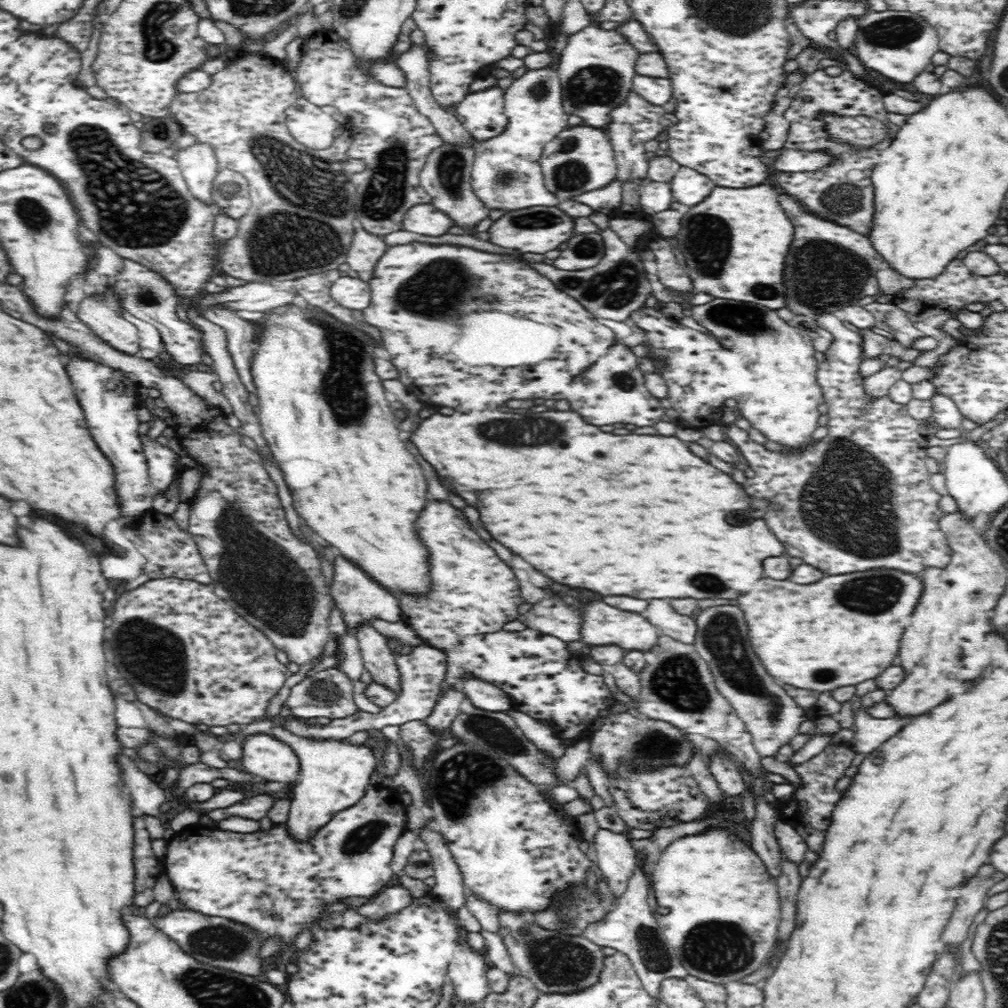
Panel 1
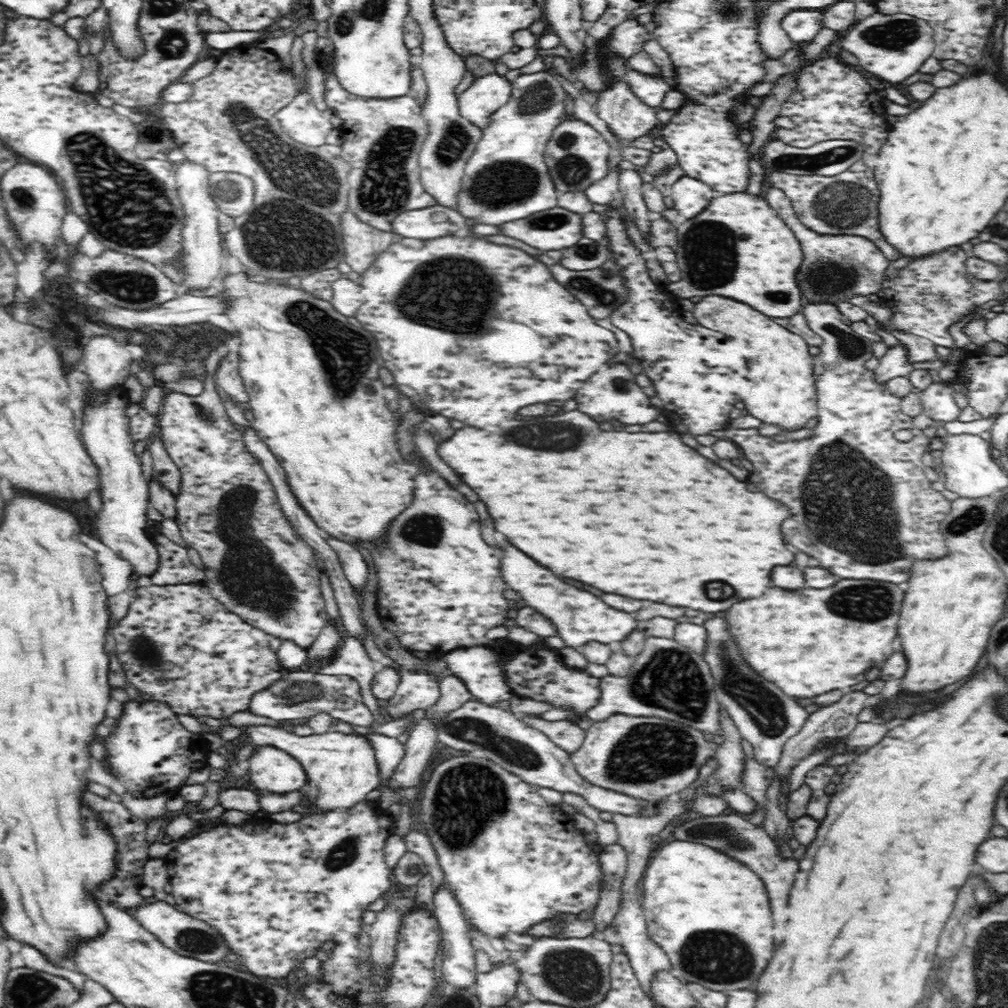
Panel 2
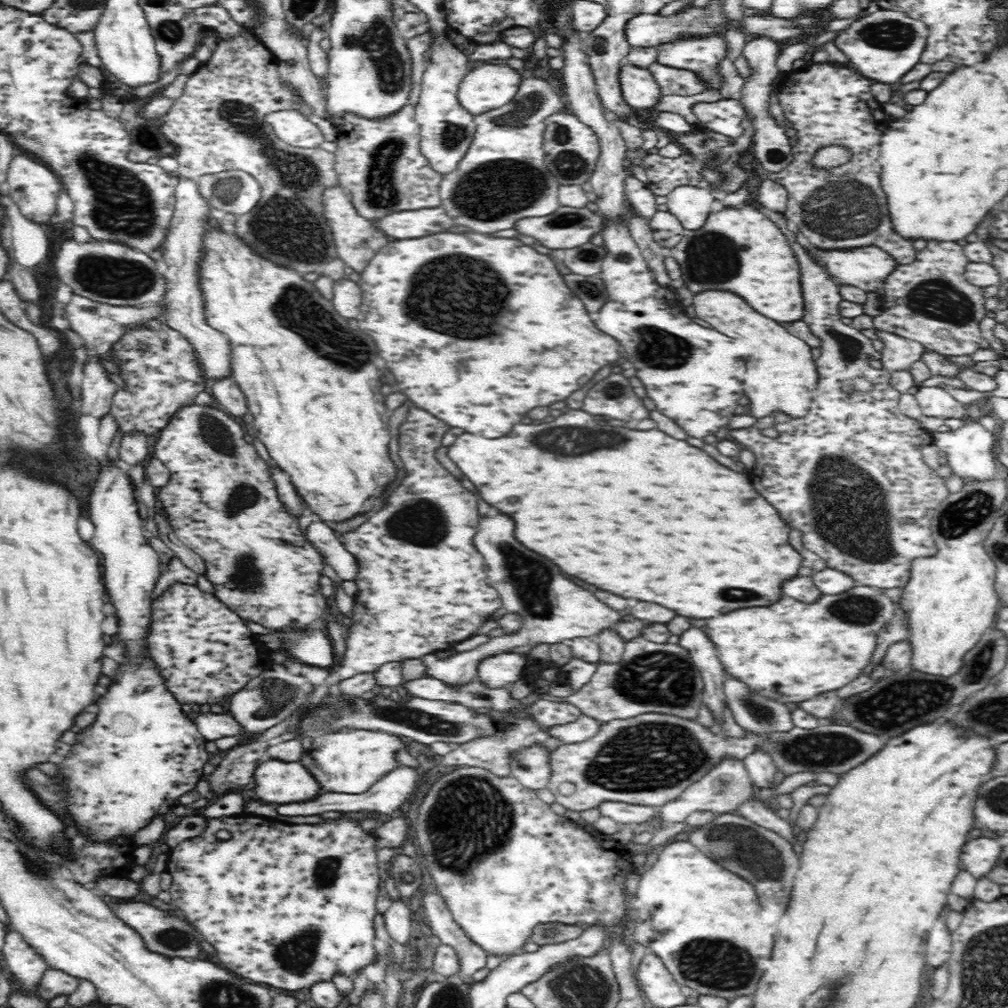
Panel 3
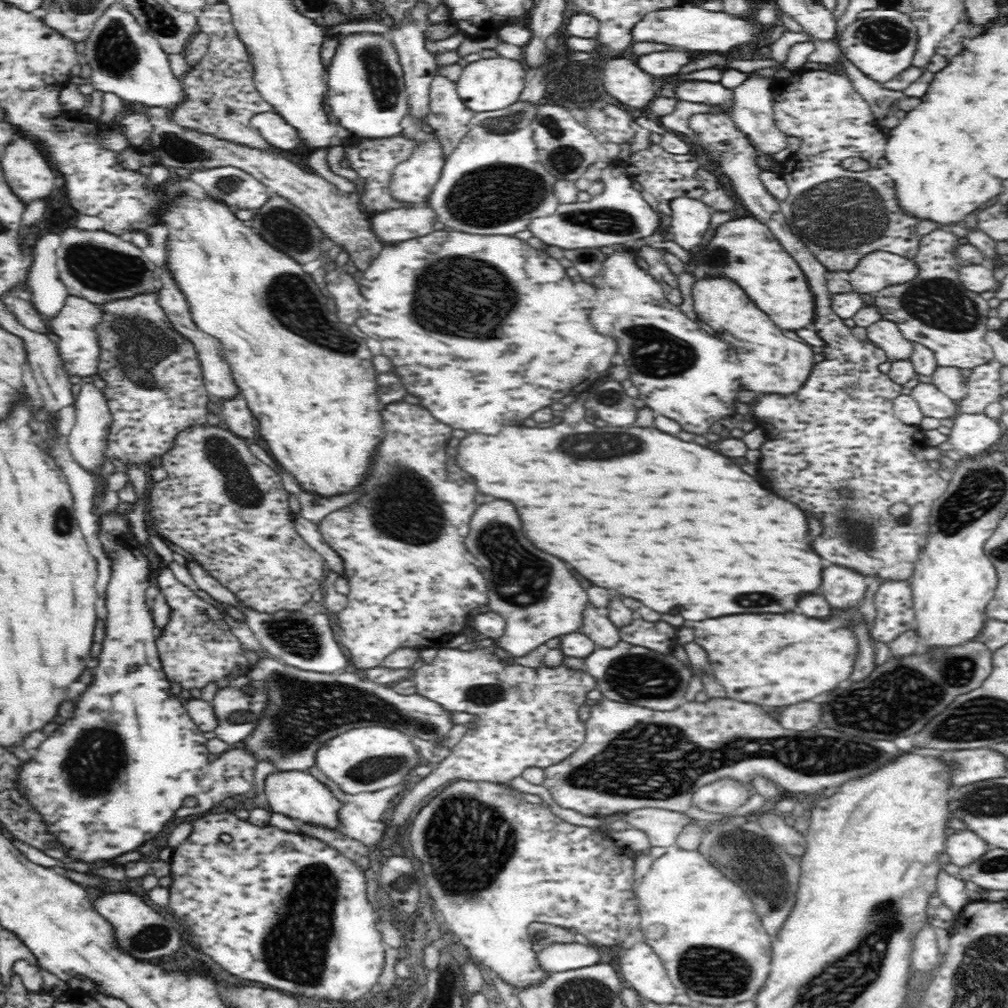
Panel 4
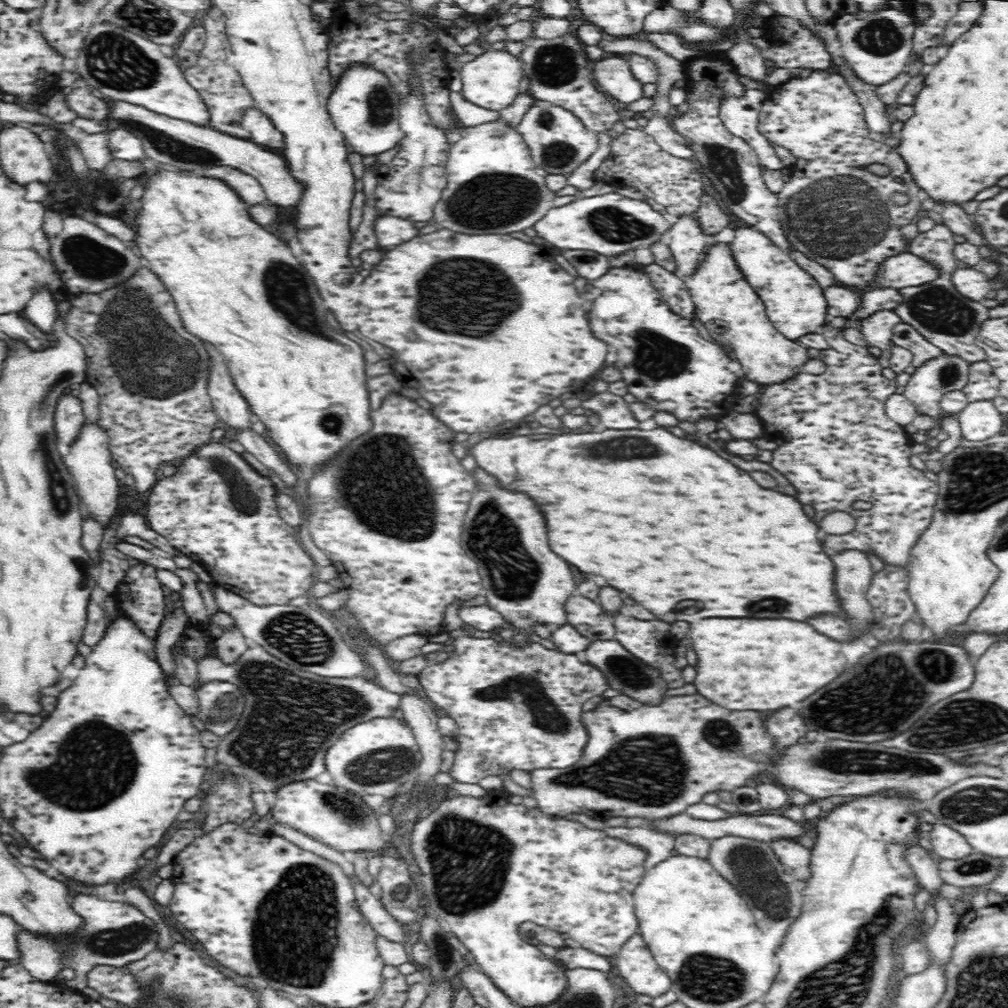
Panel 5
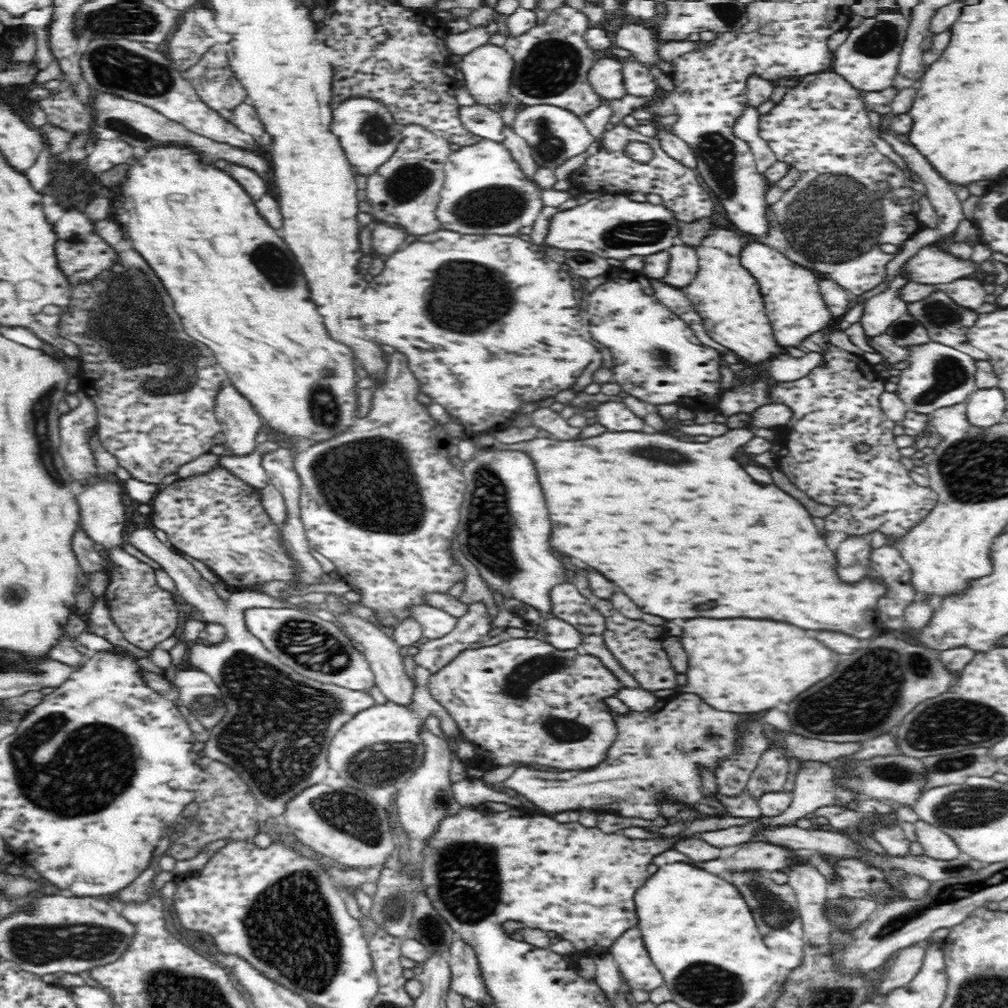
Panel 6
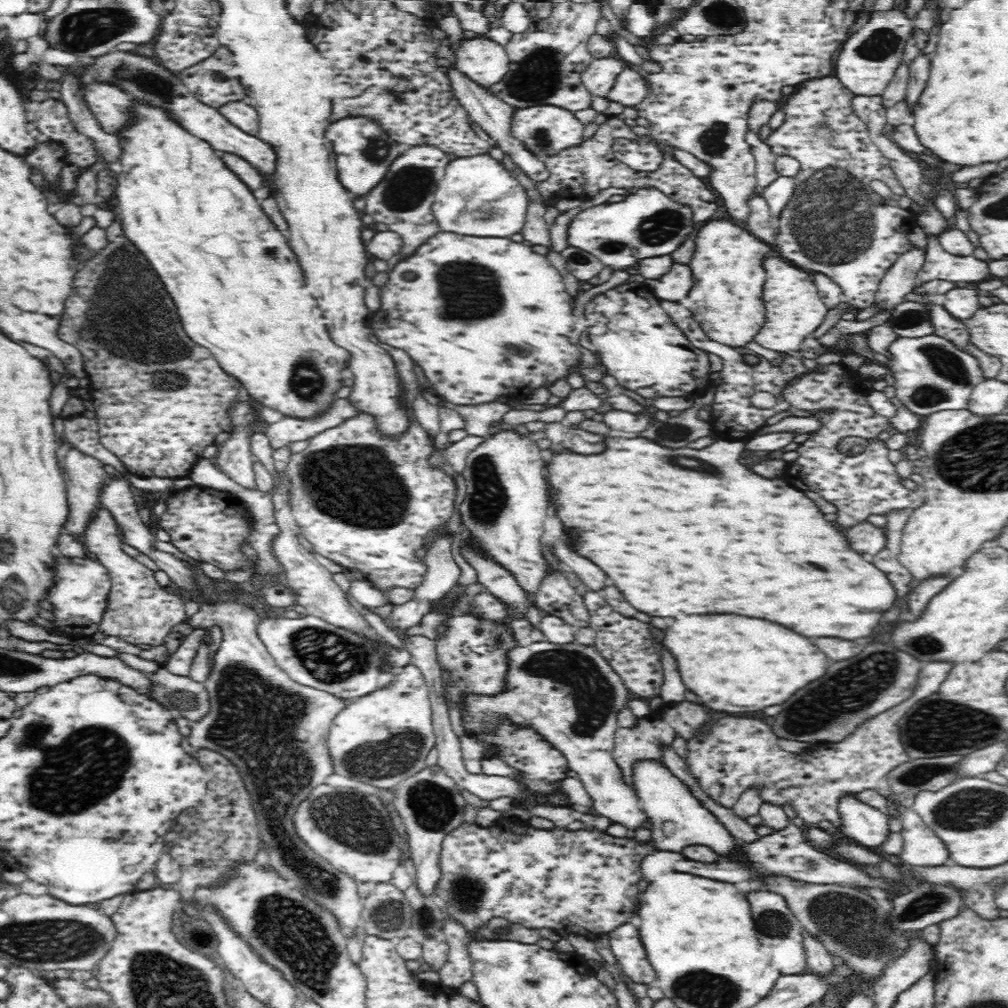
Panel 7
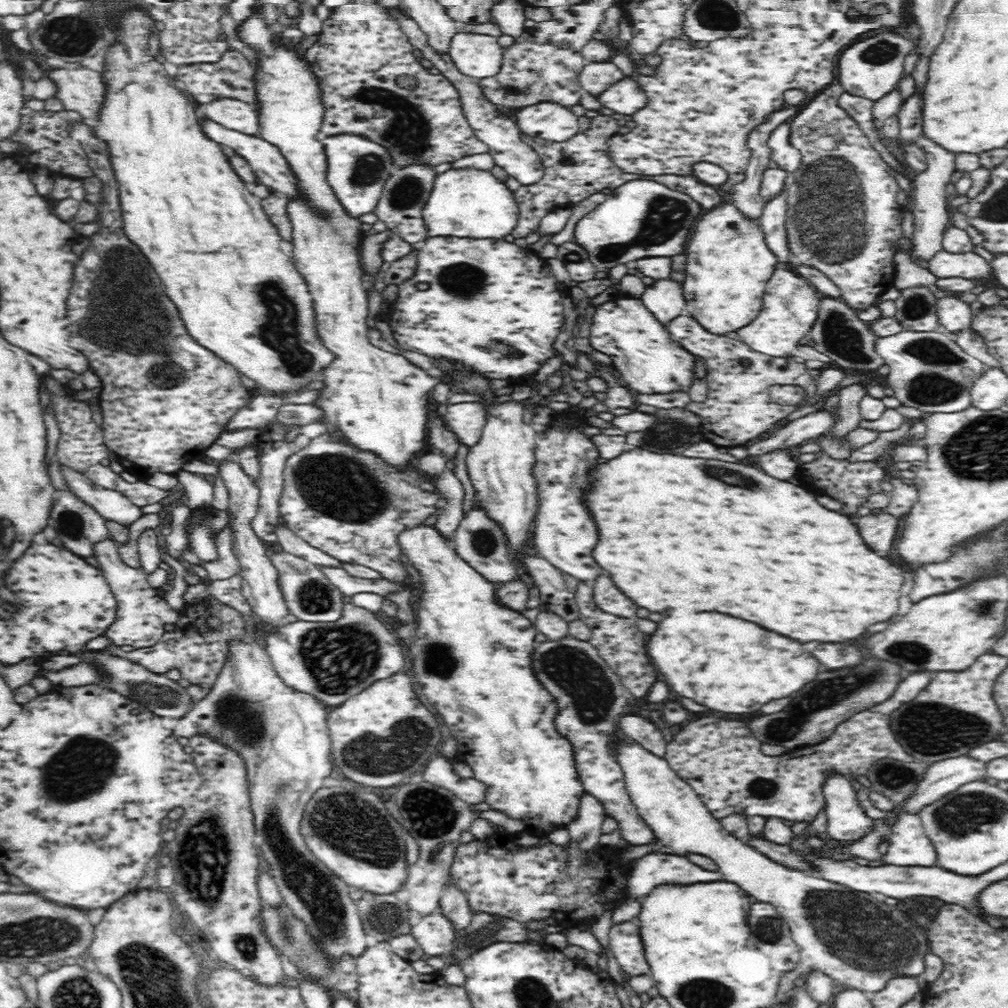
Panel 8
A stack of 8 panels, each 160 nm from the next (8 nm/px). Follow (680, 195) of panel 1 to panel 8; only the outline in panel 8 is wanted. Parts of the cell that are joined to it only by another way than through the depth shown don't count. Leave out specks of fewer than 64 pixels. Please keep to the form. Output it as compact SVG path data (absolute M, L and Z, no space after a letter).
M658 280L652 288L646 288L644 296L640 298L644 308L654 314L654 318L666 327L668 322L682 315L684 300L680 292L680 284L674 284L670 280Z

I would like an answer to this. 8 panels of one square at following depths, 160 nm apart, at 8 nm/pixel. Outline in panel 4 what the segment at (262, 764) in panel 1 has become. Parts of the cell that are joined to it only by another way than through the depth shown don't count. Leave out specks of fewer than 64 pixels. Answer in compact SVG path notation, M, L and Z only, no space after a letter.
M272 772L266 778L264 792L265 802L270 805L270 812L308 824L308 827L344 834L339 815L344 803L334 795L331 788L313 775L304 772Z

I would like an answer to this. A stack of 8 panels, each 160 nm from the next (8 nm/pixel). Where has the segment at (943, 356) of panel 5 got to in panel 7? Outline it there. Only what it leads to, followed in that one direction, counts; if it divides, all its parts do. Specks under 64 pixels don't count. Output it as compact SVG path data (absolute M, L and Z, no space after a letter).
M936 333L921 337L898 335L888 346L888 368L894 376L896 398L908 411L928 416L938 411L966 409L972 389L984 379L980 362Z

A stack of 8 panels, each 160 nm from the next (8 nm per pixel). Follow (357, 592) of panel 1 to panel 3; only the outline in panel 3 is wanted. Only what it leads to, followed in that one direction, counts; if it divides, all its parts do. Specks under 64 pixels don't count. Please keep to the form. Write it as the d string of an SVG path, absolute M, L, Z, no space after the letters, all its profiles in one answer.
M324 520L312 522L306 528L306 538L324 555L326 564L342 578L356 582L357 562L346 550L346 546L335 537L335 533Z

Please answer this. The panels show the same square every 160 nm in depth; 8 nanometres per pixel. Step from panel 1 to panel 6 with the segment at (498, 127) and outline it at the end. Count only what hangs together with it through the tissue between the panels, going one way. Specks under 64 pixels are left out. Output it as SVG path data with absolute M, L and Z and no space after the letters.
M488 42L465 54L458 63L460 81L476 100L487 105L510 102L508 89L513 71L512 55Z

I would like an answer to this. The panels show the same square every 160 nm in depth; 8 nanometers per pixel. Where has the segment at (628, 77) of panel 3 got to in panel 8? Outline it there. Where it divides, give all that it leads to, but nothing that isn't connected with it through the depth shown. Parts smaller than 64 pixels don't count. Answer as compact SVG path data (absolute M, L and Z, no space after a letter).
M610 60L586 63L580 71L579 81L584 92L589 92L597 97L624 77L624 73Z

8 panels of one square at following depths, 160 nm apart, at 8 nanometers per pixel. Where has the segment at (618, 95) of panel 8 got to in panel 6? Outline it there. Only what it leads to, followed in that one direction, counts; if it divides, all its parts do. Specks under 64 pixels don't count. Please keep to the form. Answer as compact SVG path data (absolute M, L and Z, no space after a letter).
M638 60L623 61L622 78L626 95L653 99L658 93L658 83Z

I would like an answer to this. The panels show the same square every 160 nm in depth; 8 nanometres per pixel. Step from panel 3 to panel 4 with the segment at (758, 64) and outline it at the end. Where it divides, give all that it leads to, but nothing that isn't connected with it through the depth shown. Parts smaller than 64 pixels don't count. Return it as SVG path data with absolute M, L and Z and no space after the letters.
M756 71L748 73L748 78L736 86L734 91L734 110L732 110L731 117L735 125L747 137L748 140L761 153L772 156L777 152L782 152L788 146L788 136L780 132L775 125L772 101L771 101L771 81L768 78L758 75Z

